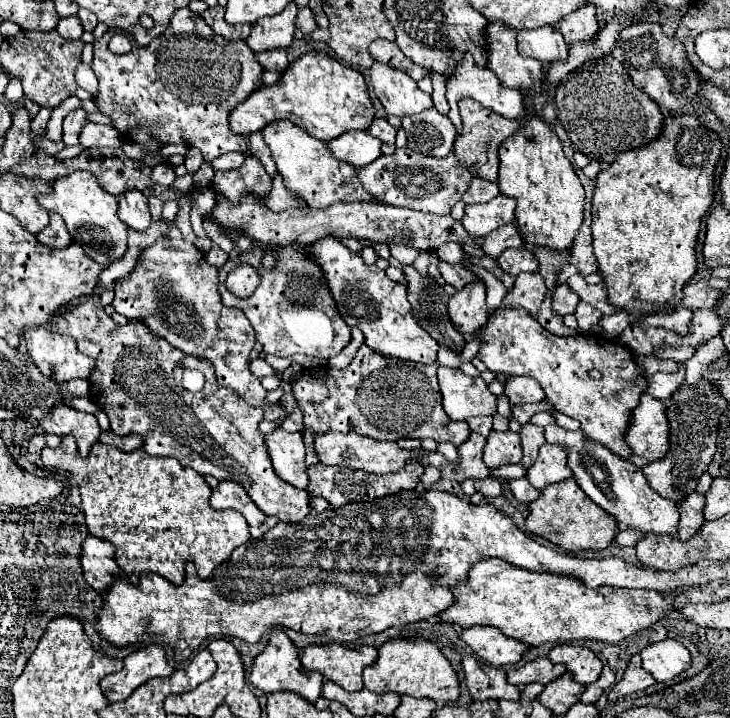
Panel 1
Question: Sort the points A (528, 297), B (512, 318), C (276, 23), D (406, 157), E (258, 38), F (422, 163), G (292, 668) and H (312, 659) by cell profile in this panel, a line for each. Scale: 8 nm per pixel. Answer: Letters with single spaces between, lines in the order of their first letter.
A
B
C E
D F
G
H

